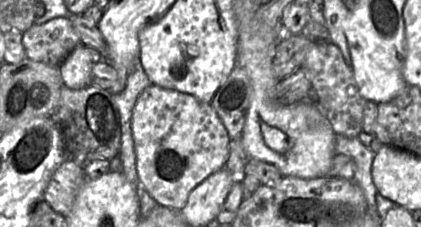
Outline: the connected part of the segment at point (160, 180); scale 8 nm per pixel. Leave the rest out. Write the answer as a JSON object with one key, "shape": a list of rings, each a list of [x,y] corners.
{"shape":[[[154,84],[138,97],[132,114],[136,169],[141,185],[160,206],[183,209],[192,190],[225,167],[229,137],[210,103]]]}

